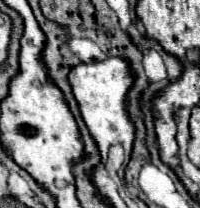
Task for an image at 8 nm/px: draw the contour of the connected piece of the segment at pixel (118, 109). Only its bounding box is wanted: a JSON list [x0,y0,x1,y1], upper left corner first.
[71,57,135,165]

